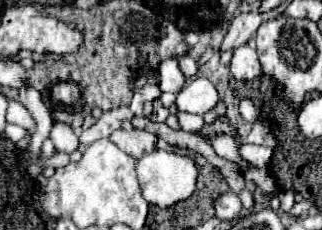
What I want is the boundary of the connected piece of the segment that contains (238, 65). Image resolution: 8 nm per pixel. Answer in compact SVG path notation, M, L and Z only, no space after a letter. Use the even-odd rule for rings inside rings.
M252 41L234 49L230 71L232 71L234 79L238 79L238 81L252 81L262 75L262 67L260 67L256 47Z

